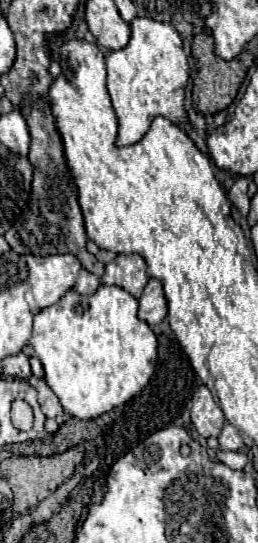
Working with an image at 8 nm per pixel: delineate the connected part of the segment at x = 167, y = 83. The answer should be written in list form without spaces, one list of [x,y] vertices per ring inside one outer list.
[[[135,18],[131,22],[129,44],[109,52],[107,58],[107,90],[119,120],[117,144],[135,144],[149,130],[155,116],[165,116],[175,124],[185,120],[183,92],[189,80],[189,64],[177,30],[167,22],[151,18]]]

